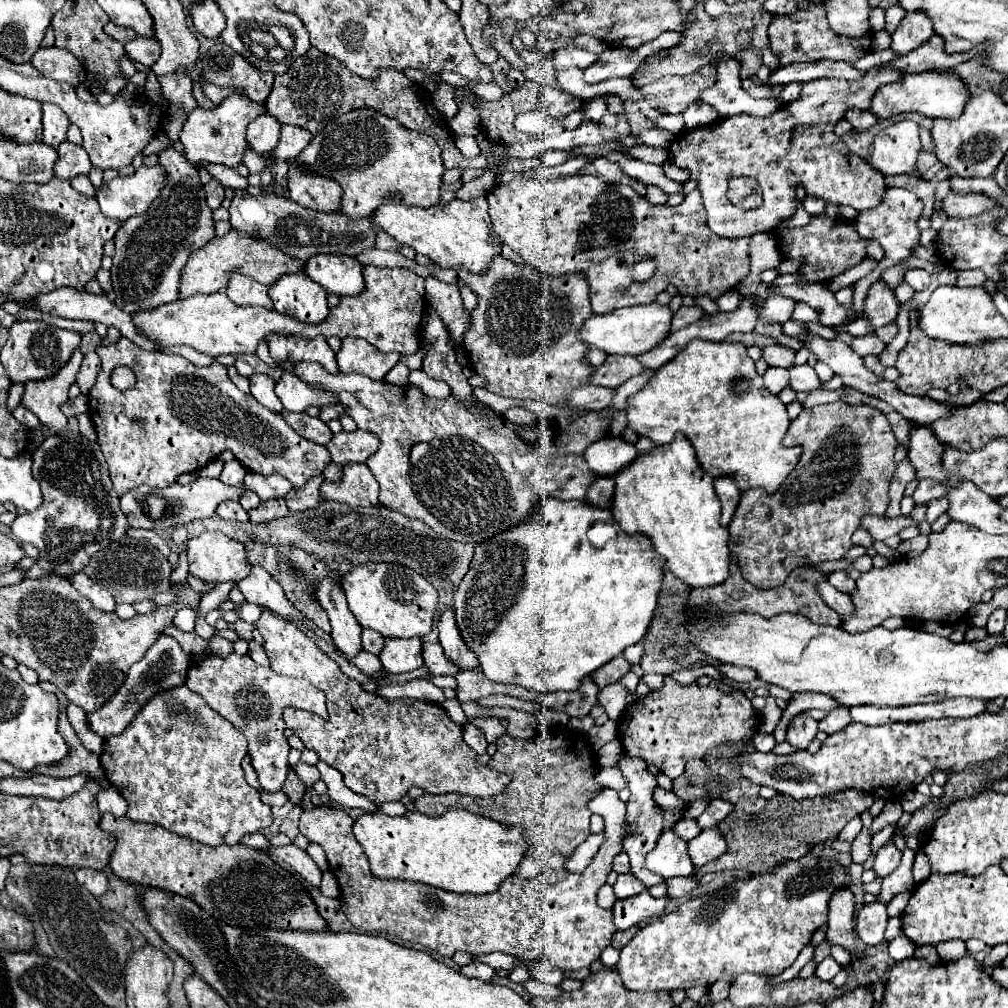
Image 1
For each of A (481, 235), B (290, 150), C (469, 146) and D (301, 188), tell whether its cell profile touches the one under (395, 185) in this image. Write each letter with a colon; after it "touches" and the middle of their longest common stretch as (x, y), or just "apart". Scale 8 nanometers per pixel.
A: touches (403, 203)
B: touches (304, 148)
C: apart
D: touches (318, 174)

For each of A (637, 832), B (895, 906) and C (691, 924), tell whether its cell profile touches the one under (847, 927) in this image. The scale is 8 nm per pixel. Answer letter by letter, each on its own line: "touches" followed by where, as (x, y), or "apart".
A: apart
B: apart
C: touches (830, 898)

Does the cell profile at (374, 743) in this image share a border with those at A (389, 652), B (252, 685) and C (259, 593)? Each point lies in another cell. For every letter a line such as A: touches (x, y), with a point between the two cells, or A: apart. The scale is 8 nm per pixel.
A: apart
B: touches (298, 708)
C: touches (275, 613)

